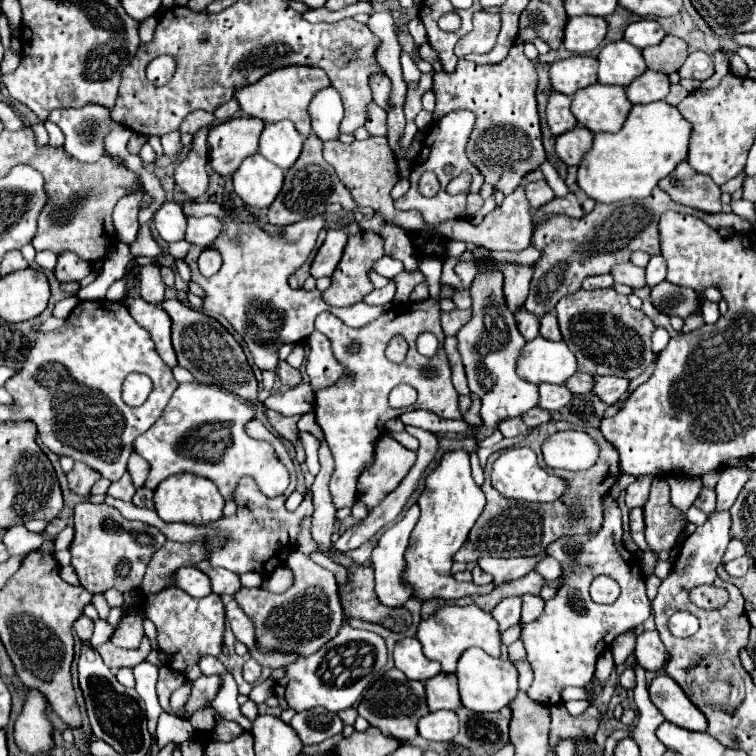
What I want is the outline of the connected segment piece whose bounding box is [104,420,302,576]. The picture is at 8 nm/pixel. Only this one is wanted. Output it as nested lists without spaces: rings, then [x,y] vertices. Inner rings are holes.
[[[250,420],[246,424],[246,432],[250,438],[256,438],[256,440],[266,440],[270,444],[274,444],[278,450],[278,460],[284,464],[284,466],[290,466],[290,476],[292,476],[292,482],[290,486],[286,488],[286,492],[282,496],[276,496],[276,498],[268,498],[264,496],[258,486],[244,478],[238,488],[236,488],[236,504],[238,504],[238,512],[230,518],[220,518],[216,524],[208,524],[208,526],[192,526],[192,524],[184,524],[184,522],[164,522],[154,510],[148,510],[148,508],[136,508],[132,502],[122,502],[122,500],[116,500],[112,496],[106,494],[104,502],[114,506],[116,510],[120,510],[120,514],[126,518],[126,520],[138,520],[138,522],[144,522],[144,524],[152,524],[156,526],[168,540],[174,540],[174,542],[186,542],[186,540],[204,540],[204,538],[212,538],[212,536],[218,536],[222,532],[228,534],[228,544],[224,548],[218,548],[212,552],[210,556],[210,566],[212,568],[226,568],[234,574],[244,574],[244,572],[260,572],[262,576],[268,576],[272,574],[284,560],[286,556],[296,550],[296,538],[298,538],[298,532],[300,532],[300,516],[298,512],[288,512],[284,508],[284,500],[290,496],[290,492],[294,492],[296,488],[296,470],[294,470],[294,464],[286,452],[286,448],[282,446],[280,438],[276,434],[272,434],[260,420]],[[282,538],[288,538],[288,542],[282,542]]]

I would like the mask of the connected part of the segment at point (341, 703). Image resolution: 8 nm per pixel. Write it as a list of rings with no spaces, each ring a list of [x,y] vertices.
[[[344,618],[338,636],[324,644],[316,654],[300,658],[292,664],[286,664],[284,678],[276,682],[274,694],[280,702],[280,708],[294,708],[296,712],[310,710],[316,706],[328,708],[330,712],[340,712],[352,708],[358,696],[368,690],[376,678],[384,674],[388,654],[386,642],[382,636],[366,630],[350,628],[348,618]]]

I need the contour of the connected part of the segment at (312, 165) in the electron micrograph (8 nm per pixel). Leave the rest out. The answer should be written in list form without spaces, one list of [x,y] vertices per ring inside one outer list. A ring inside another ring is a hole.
[[[312,134],[304,142],[300,160],[296,160],[294,168],[290,168],[286,172],[284,188],[280,190],[280,196],[276,198],[276,202],[270,206],[266,218],[270,224],[284,226],[284,224],[292,224],[292,222],[306,220],[312,216],[320,216],[320,214],[324,214],[326,206],[330,206],[334,202],[342,204],[344,210],[356,208],[354,200],[350,198],[350,192],[340,184],[338,176],[332,172],[332,166],[322,158],[322,142],[318,140],[318,136]]]

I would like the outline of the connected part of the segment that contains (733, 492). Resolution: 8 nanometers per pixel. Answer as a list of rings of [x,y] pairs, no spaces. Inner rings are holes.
[[[724,468],[722,470],[722,476],[720,476],[720,482],[716,484],[716,492],[718,492],[718,502],[716,502],[716,508],[724,508],[728,510],[738,492],[742,490],[742,486],[746,484],[750,476],[750,470],[740,470],[740,468]]]

